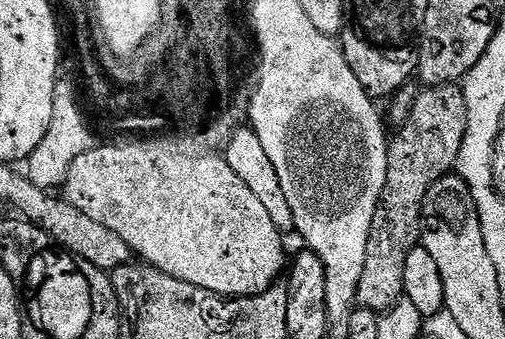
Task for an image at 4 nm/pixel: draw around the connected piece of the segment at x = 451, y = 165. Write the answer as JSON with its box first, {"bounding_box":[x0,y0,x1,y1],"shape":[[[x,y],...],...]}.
{"bounding_box":[358,84,467,311],"shape":[[[458,84],[432,85],[415,98],[410,119],[398,126],[387,151],[387,182],[373,215],[365,271],[359,280],[358,304],[365,309],[386,311],[404,300],[405,259],[420,244],[423,204],[429,187],[455,169],[467,130],[465,95]]]}

